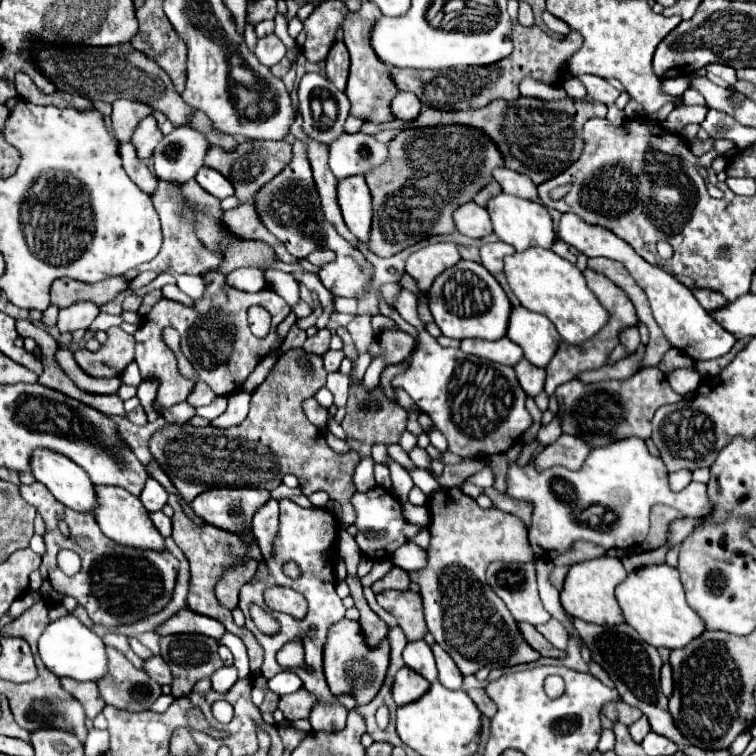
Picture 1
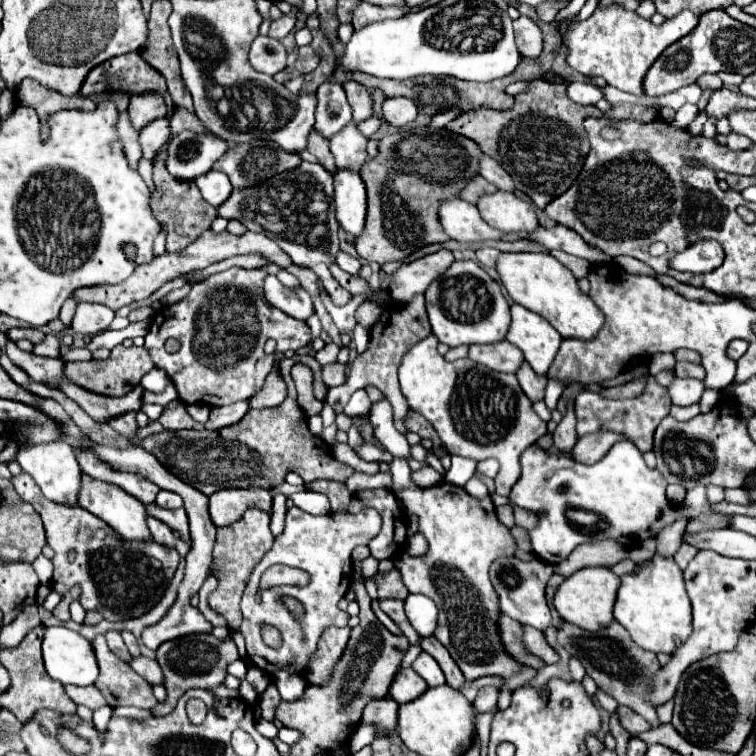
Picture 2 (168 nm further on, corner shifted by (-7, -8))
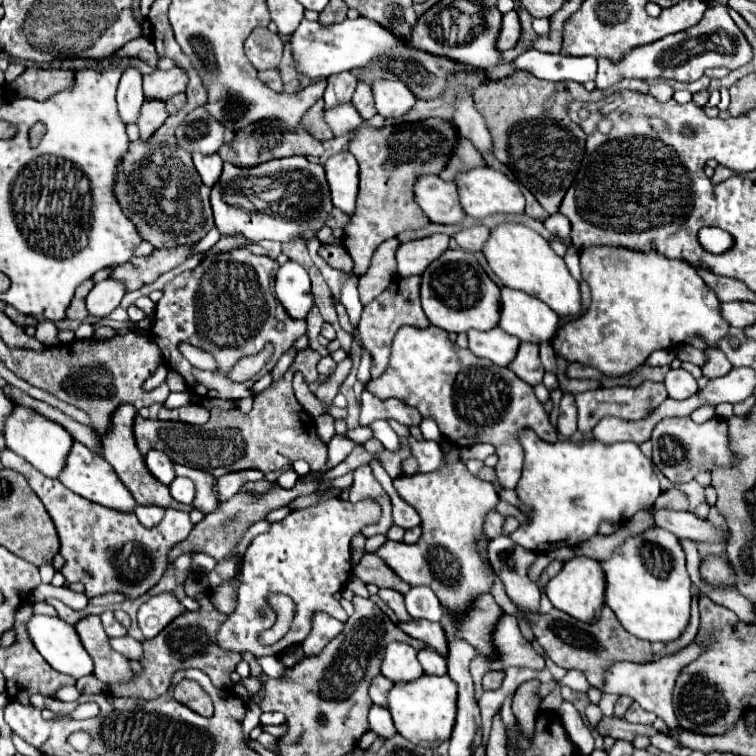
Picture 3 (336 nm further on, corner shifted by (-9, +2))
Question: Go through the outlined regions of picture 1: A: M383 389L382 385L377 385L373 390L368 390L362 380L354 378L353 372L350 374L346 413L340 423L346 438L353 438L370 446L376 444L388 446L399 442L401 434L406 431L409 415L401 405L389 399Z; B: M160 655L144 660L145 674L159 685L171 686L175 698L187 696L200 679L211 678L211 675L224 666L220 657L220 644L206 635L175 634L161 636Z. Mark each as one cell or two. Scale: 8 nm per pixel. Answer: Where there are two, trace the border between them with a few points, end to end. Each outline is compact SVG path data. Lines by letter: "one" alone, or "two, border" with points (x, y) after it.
A: one
B: two, border (161, 654), (160, 656), (168, 665), (173, 677), (170, 685)

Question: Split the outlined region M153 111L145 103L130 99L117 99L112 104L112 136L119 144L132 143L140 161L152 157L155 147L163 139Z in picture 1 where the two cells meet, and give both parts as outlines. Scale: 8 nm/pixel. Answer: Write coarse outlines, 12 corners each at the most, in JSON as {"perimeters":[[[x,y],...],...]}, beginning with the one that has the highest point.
{"perimeters":[[[117,99],[112,104],[112,136],[131,142],[141,119],[153,114],[145,103]],[[151,114],[139,121],[130,143],[139,160],[152,157],[163,139]]]}

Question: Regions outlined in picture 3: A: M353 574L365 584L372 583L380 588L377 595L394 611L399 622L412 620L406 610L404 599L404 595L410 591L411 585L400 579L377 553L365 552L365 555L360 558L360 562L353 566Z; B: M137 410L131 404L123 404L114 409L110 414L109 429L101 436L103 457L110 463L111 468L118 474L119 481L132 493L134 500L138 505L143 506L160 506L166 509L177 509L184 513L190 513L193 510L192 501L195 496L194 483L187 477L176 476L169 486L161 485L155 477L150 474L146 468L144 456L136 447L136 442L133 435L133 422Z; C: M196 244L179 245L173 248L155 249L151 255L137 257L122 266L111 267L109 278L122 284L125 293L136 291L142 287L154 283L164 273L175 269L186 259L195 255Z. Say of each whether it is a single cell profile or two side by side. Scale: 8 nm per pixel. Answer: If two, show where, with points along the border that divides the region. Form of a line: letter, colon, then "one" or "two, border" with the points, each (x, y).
A: two, border (380, 588), (393, 588), (403, 595)
B: two, border (169, 486), (168, 490), (176, 500), (191, 504)
C: one

